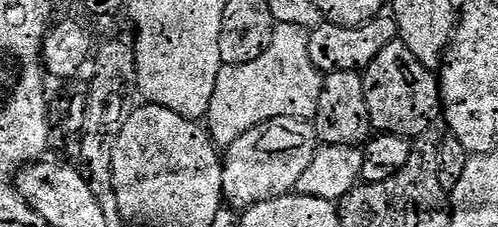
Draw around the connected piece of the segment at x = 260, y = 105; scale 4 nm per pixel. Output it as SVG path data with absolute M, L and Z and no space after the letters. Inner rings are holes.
M277 23L274 37L258 61L221 66L206 116L206 130L217 148L228 148L242 133L274 117L315 120L324 75L310 61L308 32L302 25Z

